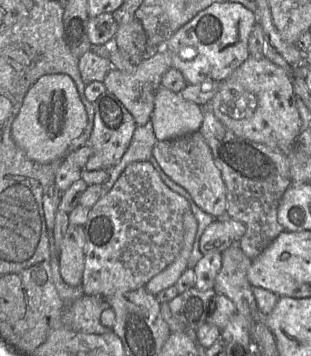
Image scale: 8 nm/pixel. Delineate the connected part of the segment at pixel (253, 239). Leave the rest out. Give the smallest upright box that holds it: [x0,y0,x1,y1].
[199,104,292,260]

